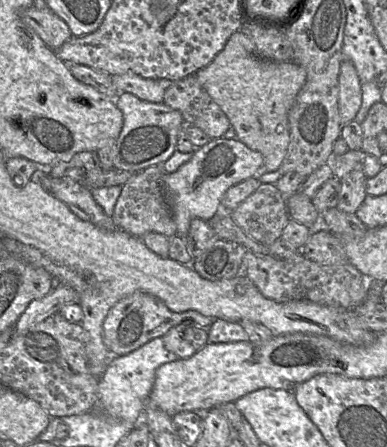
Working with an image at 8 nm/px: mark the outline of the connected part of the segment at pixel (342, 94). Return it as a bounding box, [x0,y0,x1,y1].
[338,59,361,124]

